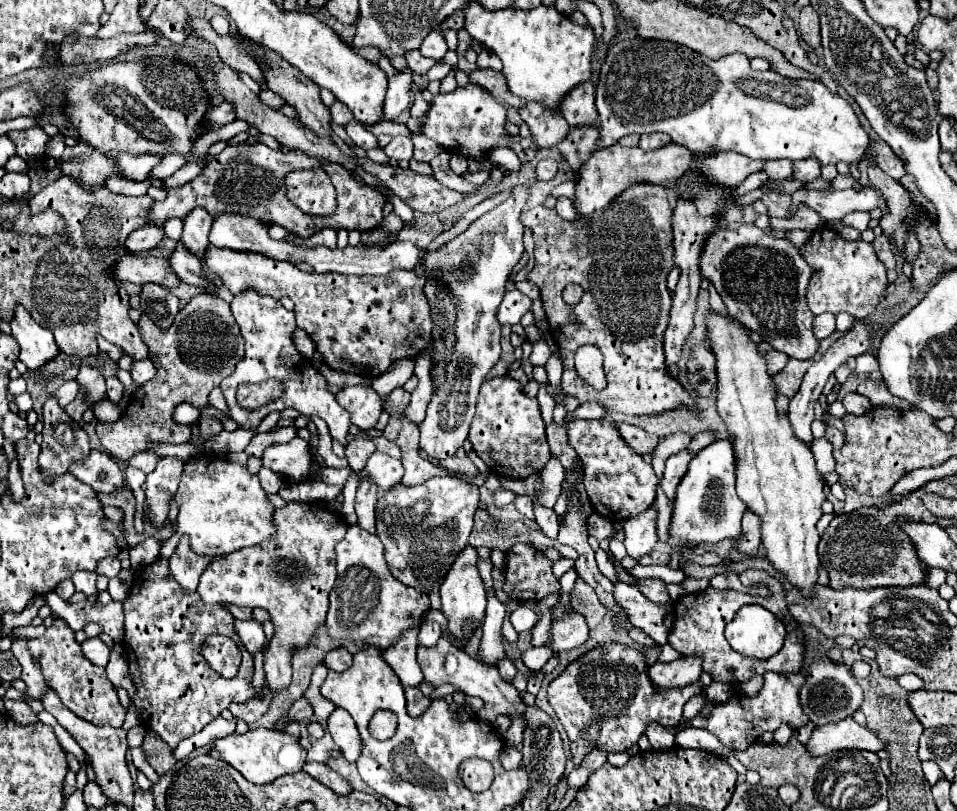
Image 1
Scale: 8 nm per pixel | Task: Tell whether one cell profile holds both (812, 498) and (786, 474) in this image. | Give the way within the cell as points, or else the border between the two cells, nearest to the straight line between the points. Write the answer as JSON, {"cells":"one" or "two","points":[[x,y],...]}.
{"cells":"one","points":[[803,485]]}

